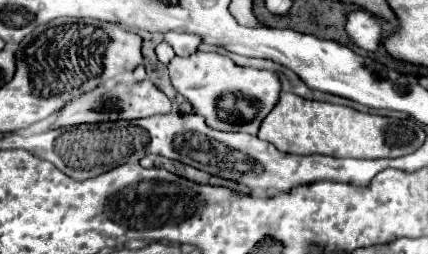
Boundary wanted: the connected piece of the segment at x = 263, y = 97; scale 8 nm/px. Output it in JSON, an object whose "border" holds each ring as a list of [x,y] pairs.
{"border":[[[193,53],[191,57],[173,57],[167,65],[173,87],[193,105],[195,113],[199,113],[207,125],[219,131],[229,133],[253,133],[267,113],[277,103],[281,83],[275,73],[259,71],[251,67],[239,67],[229,57],[217,53]]]}

